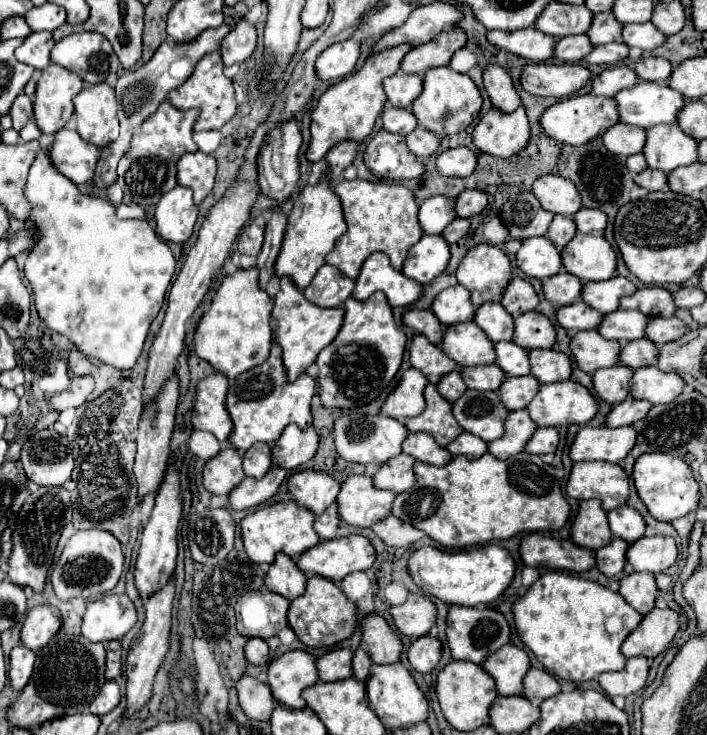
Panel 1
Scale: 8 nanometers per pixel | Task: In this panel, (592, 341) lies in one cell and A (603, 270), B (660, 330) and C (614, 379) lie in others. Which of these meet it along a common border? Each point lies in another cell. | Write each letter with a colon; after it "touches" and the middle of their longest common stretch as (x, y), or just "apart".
A: apart
B: apart
C: touches (606, 367)

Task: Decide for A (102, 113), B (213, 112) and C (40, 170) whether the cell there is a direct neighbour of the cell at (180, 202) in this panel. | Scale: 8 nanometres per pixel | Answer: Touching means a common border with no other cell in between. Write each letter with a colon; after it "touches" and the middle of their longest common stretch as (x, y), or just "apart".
A: apart
B: apart
C: touches (160, 237)

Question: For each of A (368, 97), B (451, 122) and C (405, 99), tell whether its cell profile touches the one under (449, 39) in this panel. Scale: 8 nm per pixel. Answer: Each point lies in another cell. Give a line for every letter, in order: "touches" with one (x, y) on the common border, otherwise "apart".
A: touches (403, 58)
B: touches (434, 67)
C: touches (411, 74)

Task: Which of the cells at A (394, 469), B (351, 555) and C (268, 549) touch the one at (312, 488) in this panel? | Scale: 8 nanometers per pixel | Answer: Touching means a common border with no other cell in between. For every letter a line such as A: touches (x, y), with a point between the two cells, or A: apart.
A: apart
B: apart
C: touches (305, 507)

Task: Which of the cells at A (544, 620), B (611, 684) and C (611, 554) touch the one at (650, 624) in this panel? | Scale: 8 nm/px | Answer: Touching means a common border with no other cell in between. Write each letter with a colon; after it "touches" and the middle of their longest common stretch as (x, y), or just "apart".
A: touches (627, 636)
B: touches (640, 656)
C: apart

